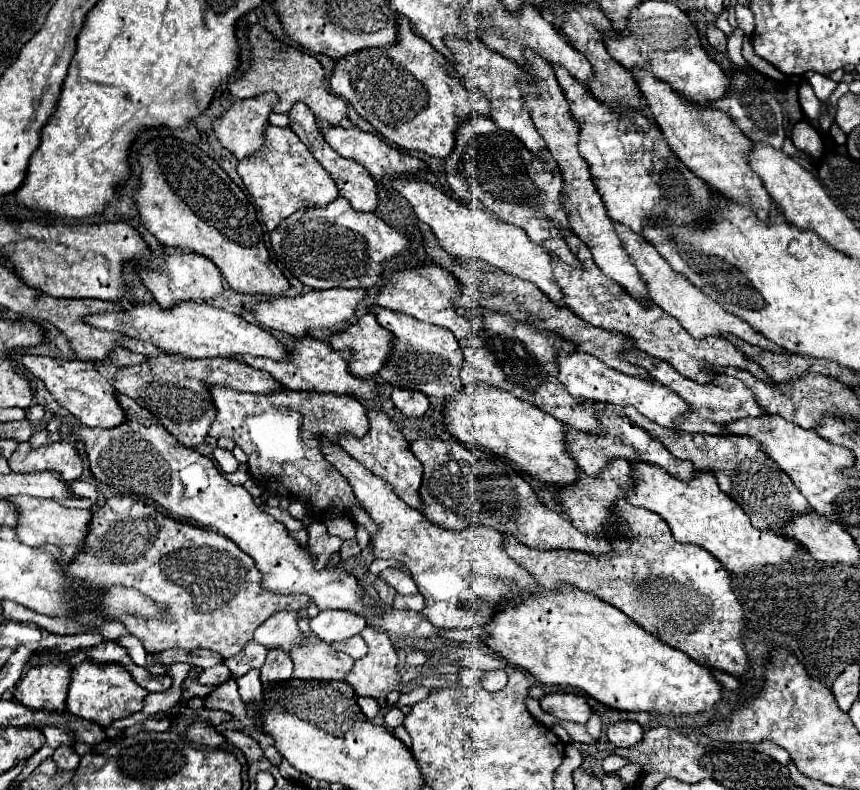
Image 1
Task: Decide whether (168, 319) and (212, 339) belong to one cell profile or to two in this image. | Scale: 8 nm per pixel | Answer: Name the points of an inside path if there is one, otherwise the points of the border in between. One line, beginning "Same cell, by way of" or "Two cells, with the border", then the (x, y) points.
Same cell, by way of (190, 326)

